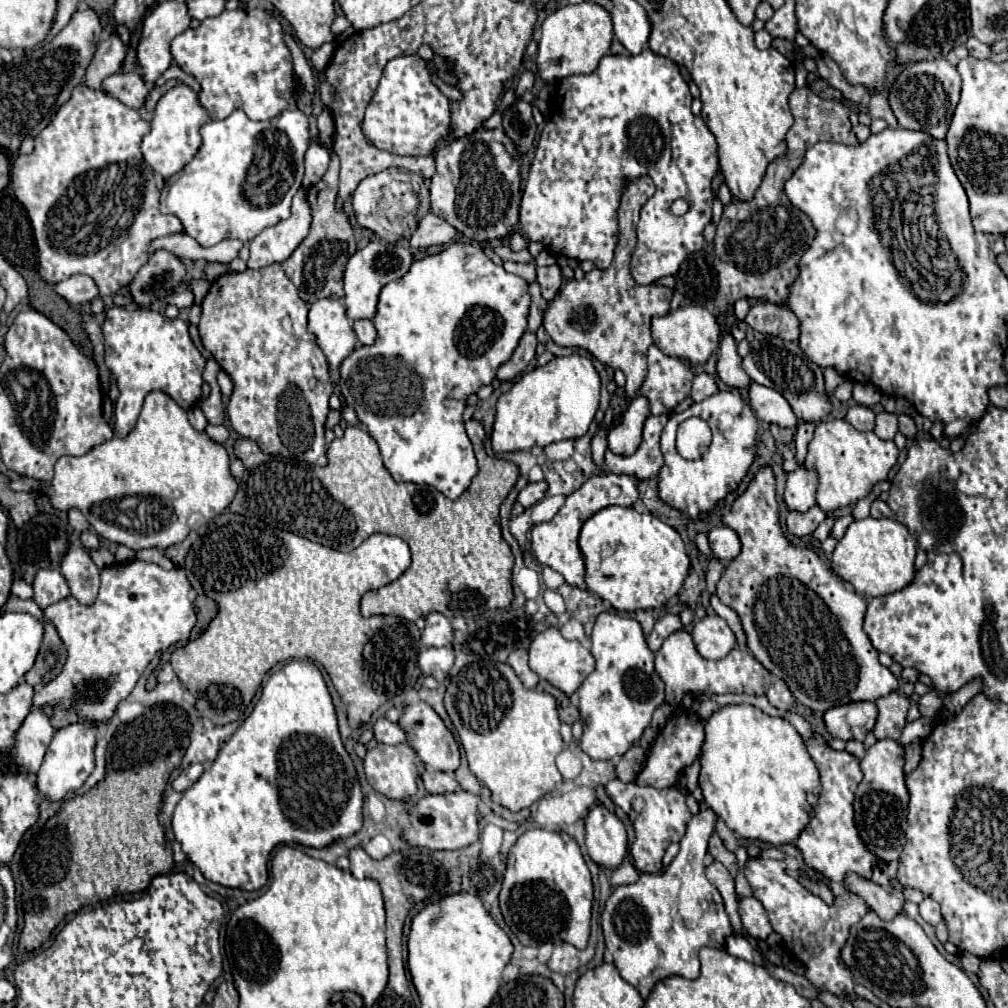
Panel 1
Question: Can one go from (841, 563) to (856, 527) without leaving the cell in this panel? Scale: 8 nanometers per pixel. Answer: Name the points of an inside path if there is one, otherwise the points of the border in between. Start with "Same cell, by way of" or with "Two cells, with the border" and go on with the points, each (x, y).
Same cell, by way of (854, 549)

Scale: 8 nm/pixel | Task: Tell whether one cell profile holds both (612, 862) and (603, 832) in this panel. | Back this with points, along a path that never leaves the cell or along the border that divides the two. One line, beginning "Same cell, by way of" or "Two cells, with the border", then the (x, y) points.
Same cell, by way of (609, 844)

